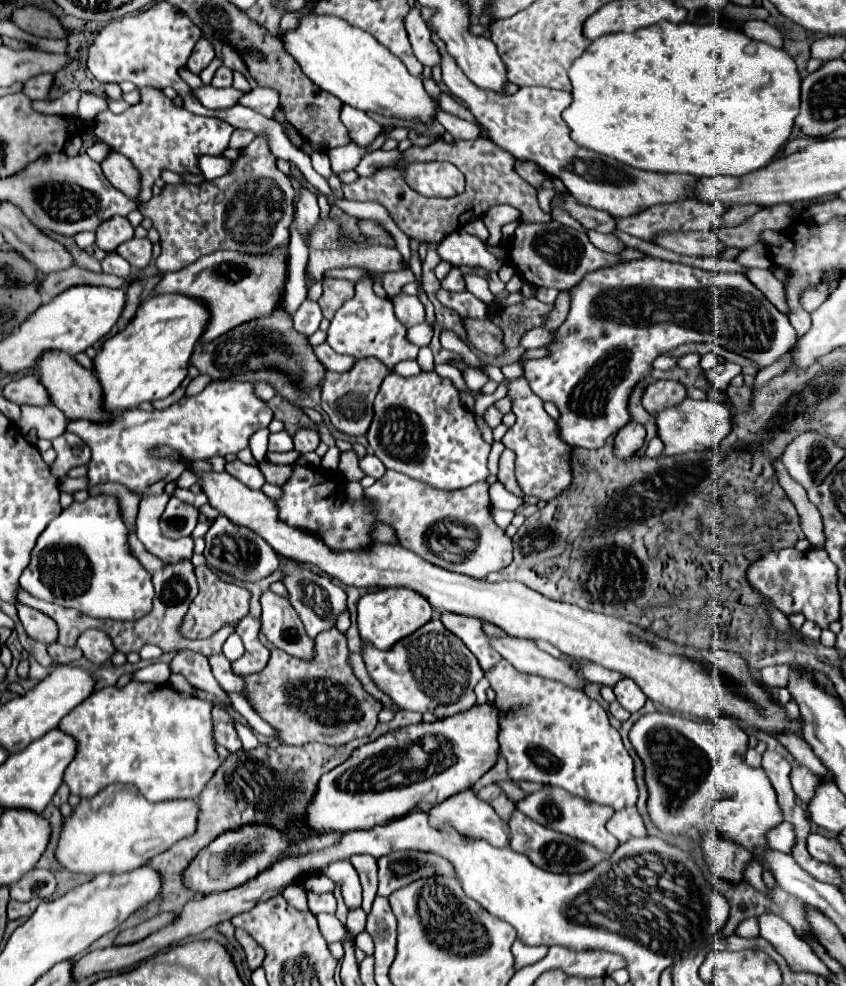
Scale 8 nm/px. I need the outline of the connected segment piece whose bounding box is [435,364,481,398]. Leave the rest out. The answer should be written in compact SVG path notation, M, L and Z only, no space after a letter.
M435 364L435 372L442 376L443 378L449 378L454 386L460 391L468 392L469 394L472 394L473 398L476 398L476 394L479 394L481 391L473 391L470 390L463 378L462 373L459 371L456 367L449 365L449 364Z

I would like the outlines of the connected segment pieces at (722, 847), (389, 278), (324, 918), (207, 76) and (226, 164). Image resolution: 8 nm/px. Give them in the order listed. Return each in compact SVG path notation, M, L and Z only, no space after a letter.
M708 834L702 842L702 852L706 864L718 880L726 880L732 884L744 882L744 870L752 860L748 856L748 850L744 852L740 846L730 846L728 840L718 840L716 834Z
M398 270L398 272L384 272L384 274L374 274L374 282L380 280L388 296L396 296L400 288L408 282L416 282L414 274L410 270Z
M318 914L320 932L328 942L344 942L346 940L346 928L334 914Z
M215 57L212 62L200 73L199 76L204 85L211 84L213 75L222 64L222 60L218 57Z
M202 156L200 170L206 180L214 180L232 172L232 160L222 158L222 156Z

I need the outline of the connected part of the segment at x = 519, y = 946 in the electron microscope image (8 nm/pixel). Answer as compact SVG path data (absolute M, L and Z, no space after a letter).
M516 940L512 944L512 952L514 952L514 958L516 958L516 970L520 970L528 964L534 964L534 962L542 960L546 956L548 948L546 946L526 946L520 940Z

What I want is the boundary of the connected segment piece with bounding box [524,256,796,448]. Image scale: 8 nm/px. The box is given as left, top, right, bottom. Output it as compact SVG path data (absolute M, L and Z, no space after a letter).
M646 256L642 260L634 260L634 262L628 262L628 264L618 264L618 266L610 266L610 268L602 268L600 272L592 272L592 274L586 274L584 280L574 286L572 290L572 304L570 304L570 314L568 318L564 320L564 324L556 330L556 344L548 346L550 350L550 356L548 358L542 358L542 360L532 360L532 362L526 362L524 364L524 376L532 388L532 392L536 396L540 396L542 400L548 400L548 402L554 402L560 410L560 438L570 444L570 446L580 446L580 448L600 448L606 438L610 434L614 434L616 430L620 430L620 426L624 426L628 420L630 420L630 414L628 414L628 394L632 390L632 386L638 384L638 380L642 380L644 376L648 376L650 372L650 364L656 356L660 356L662 352L666 350L672 350L680 344L686 344L686 342L714 342L730 352L738 352L750 360L754 360L760 368L764 366L770 366L776 362L778 356L782 356L782 352L788 352L792 350L792 346L796 344L796 330L792 328L792 324L788 322L788 318L784 314L780 314L770 302L768 298L764 298L764 294L752 286L752 282L744 276L744 274L724 274L724 272L708 272L708 270L700 270L700 268L692 268L692 266L684 266L684 264L676 264L676 262L668 262L668 260L660 260L660 258L652 258L652 256Z

